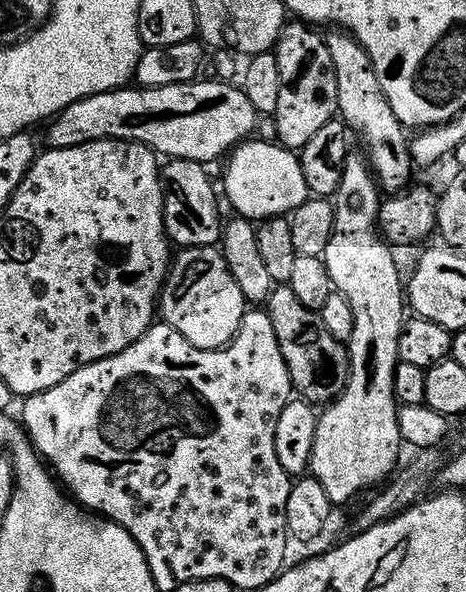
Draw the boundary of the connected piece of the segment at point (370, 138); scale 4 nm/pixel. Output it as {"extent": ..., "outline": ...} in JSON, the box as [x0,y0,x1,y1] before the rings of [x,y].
{"extent":[324,28,414,191],"outline":[[[339,28],[329,29],[324,34],[324,43],[334,64],[334,84],[338,84],[336,109],[339,117],[355,137],[356,134],[360,137],[366,161],[371,166],[381,191],[403,191],[409,185],[408,177],[414,171],[414,163],[408,151],[410,138],[398,116],[394,116],[394,108],[390,108],[390,100],[386,100],[382,84],[378,84],[378,76],[374,76],[366,48],[362,48],[360,41],[348,31]]]}

